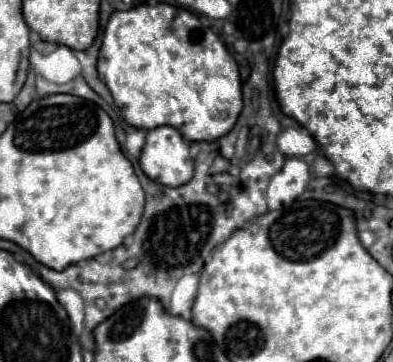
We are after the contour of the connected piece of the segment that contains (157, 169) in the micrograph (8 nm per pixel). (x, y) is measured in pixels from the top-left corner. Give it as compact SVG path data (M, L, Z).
M160 126L148 132L142 150L144 174L162 186L178 188L192 180L194 162L188 152L188 142L172 126Z

